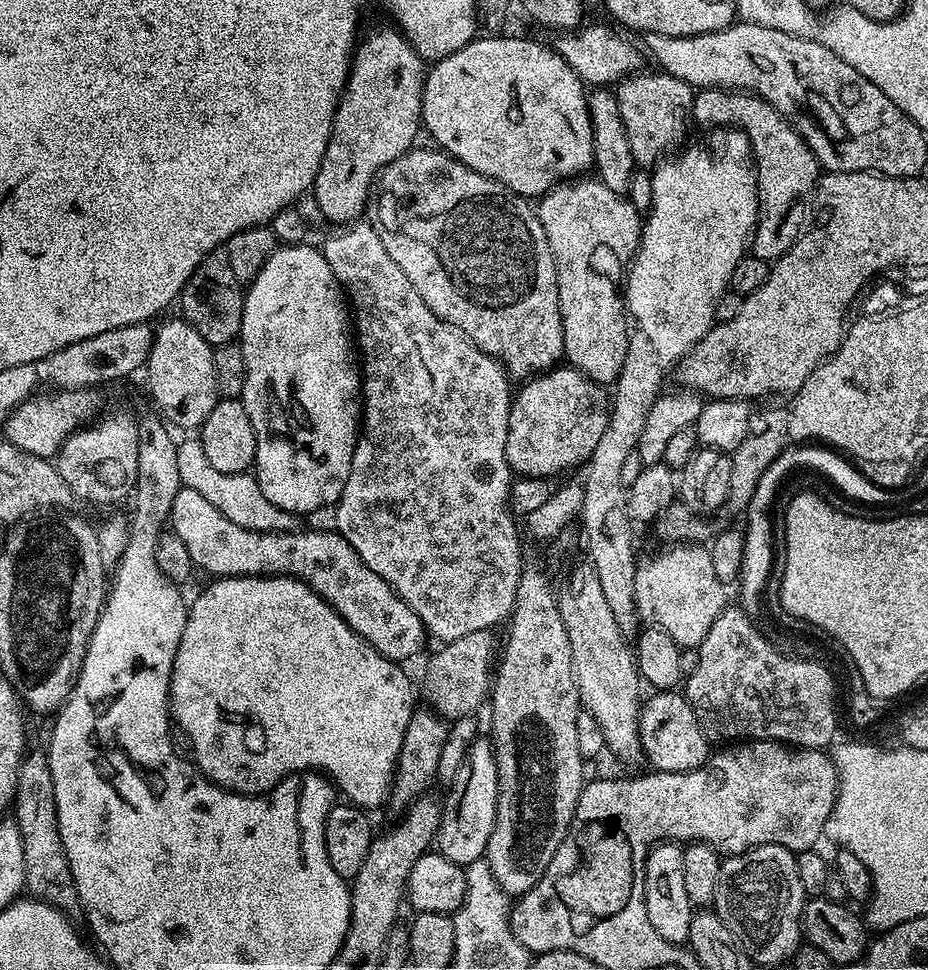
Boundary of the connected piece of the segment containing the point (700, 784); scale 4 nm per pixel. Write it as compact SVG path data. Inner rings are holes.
M750 740L736 742L731 746L724 746L721 752L713 751L704 761L701 768L695 768L689 772L657 772L648 770L645 776L638 776L634 780L616 778L616 800L626 800L628 804L628 832L636 832L632 840L642 842L642 862L646 862L648 849L657 842L707 842L721 854L735 854L749 852L751 848L757 848L763 844L781 845L794 853L807 852L815 849L816 844L825 835L824 827L832 813L832 807L836 804L836 789L838 777L836 766L832 762L831 755L827 751L814 748L795 748L786 744L777 744L775 740Z

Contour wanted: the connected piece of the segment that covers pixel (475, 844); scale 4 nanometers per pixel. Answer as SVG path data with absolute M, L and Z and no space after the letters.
M478 738L468 748L466 758L449 788L452 789L448 792L448 801L445 799L442 804L434 848L450 862L467 866L487 853L494 818L498 814L498 766L491 739Z

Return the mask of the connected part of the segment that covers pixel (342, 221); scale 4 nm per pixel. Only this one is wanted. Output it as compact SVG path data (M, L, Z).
M399 27L372 28L363 33L357 43L350 65L348 80L340 96L340 105L334 118L330 142L322 162L318 166L316 180L311 186L311 195L316 195L316 204L320 212L332 223L332 226L345 226L359 221L364 207L369 207L370 197L381 168L394 162L400 156L412 151L417 143L416 135L422 132L422 98L424 97L425 61L420 59L414 46L404 37Z

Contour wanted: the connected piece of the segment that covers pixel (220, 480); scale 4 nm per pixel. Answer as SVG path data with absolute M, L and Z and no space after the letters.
M199 439L180 440L176 446L178 454L178 474L180 483L183 487L198 490L213 504L222 510L230 522L234 522L243 528L249 528L255 532L290 532L297 527L297 517L291 512L283 512L258 486L255 475L248 472L239 472L238 474L222 474L222 470L214 470L202 450Z

